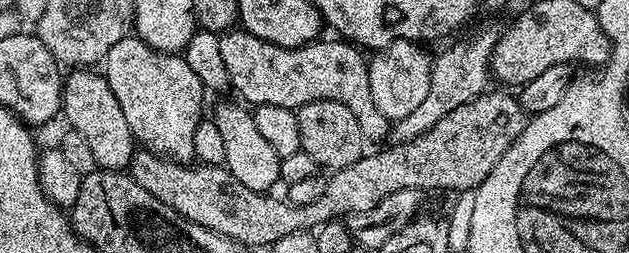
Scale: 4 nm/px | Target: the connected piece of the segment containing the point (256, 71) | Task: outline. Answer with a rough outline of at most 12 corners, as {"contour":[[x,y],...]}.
{"contour":[[343,38],[283,48],[219,39],[245,105],[337,100],[365,141],[389,139],[369,61]]}

